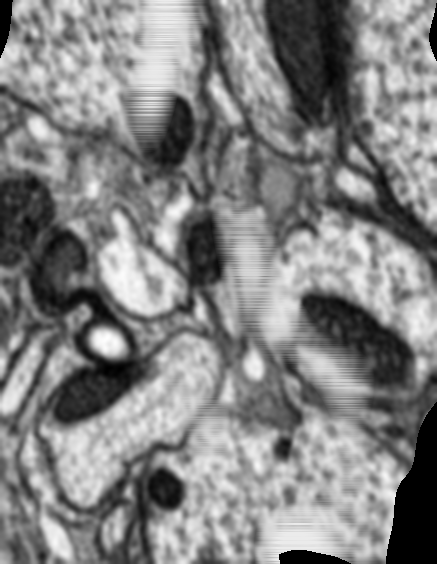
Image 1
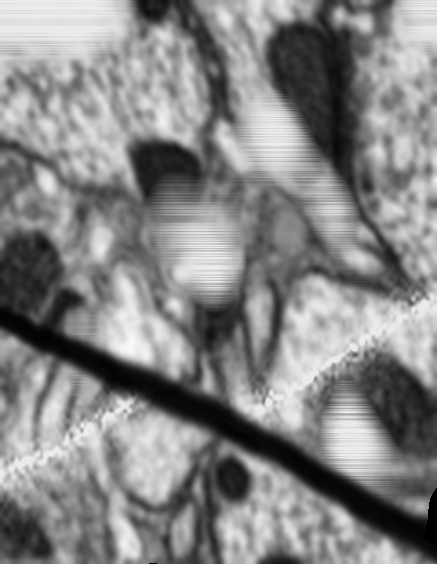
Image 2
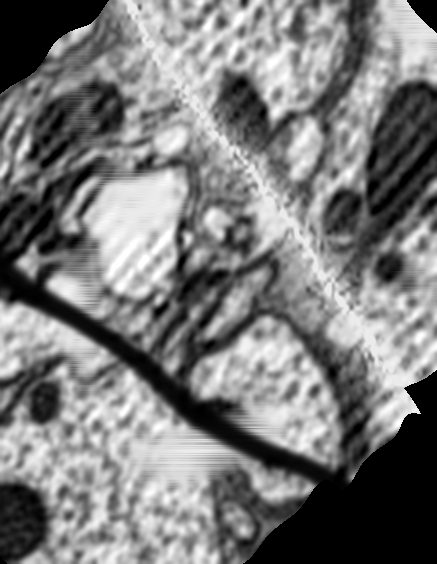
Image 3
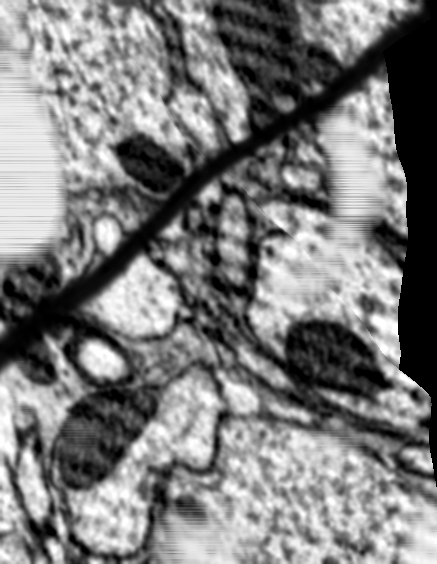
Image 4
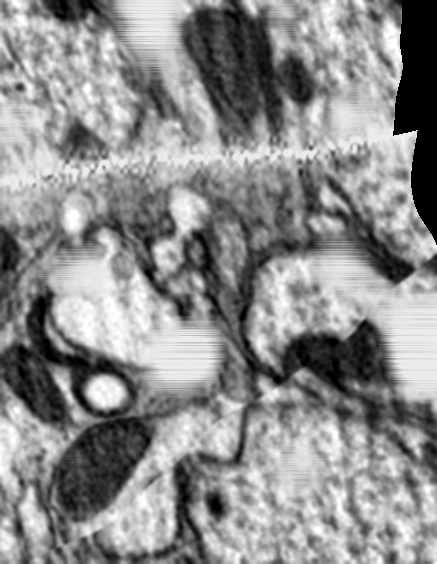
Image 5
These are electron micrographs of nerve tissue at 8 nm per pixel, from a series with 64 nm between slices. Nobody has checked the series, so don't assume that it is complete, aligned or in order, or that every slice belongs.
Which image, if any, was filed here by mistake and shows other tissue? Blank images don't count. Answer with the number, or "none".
none

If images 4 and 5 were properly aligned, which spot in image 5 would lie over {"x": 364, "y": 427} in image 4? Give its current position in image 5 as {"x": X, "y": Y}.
{"x": 389, "y": 419}

